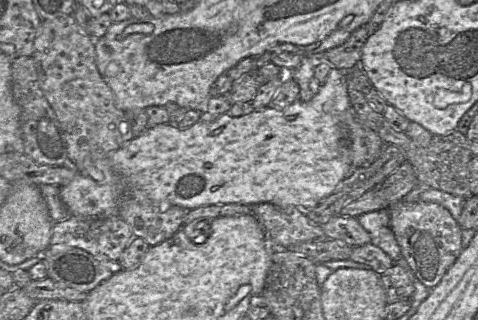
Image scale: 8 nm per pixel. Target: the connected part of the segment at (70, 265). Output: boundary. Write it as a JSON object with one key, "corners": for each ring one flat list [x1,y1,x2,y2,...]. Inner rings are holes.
{"corners":[[65,244,50,245,43,253,43,262,47,277,85,293,123,269,118,261,98,259,83,249]]}

